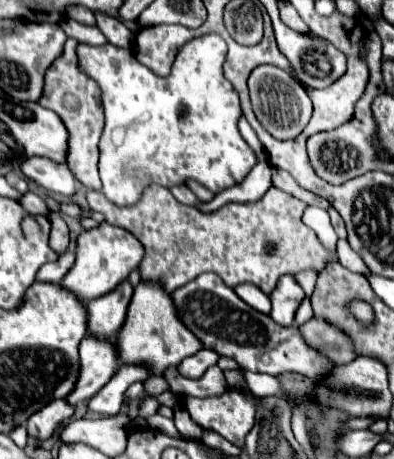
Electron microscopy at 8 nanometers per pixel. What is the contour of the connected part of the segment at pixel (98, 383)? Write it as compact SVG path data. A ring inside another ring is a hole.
M91 335L83 337L79 345L79 381L67 395L71 407L91 399L115 373L119 365L113 341L101 341Z

